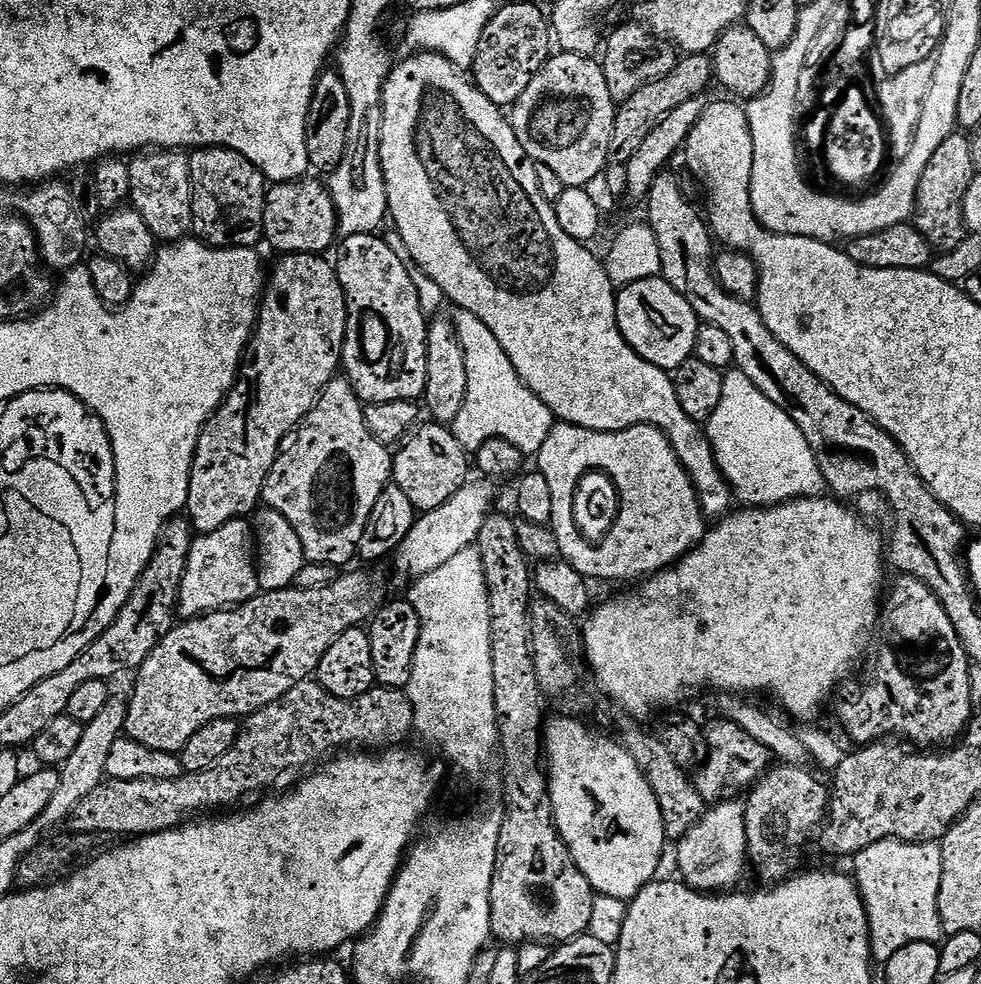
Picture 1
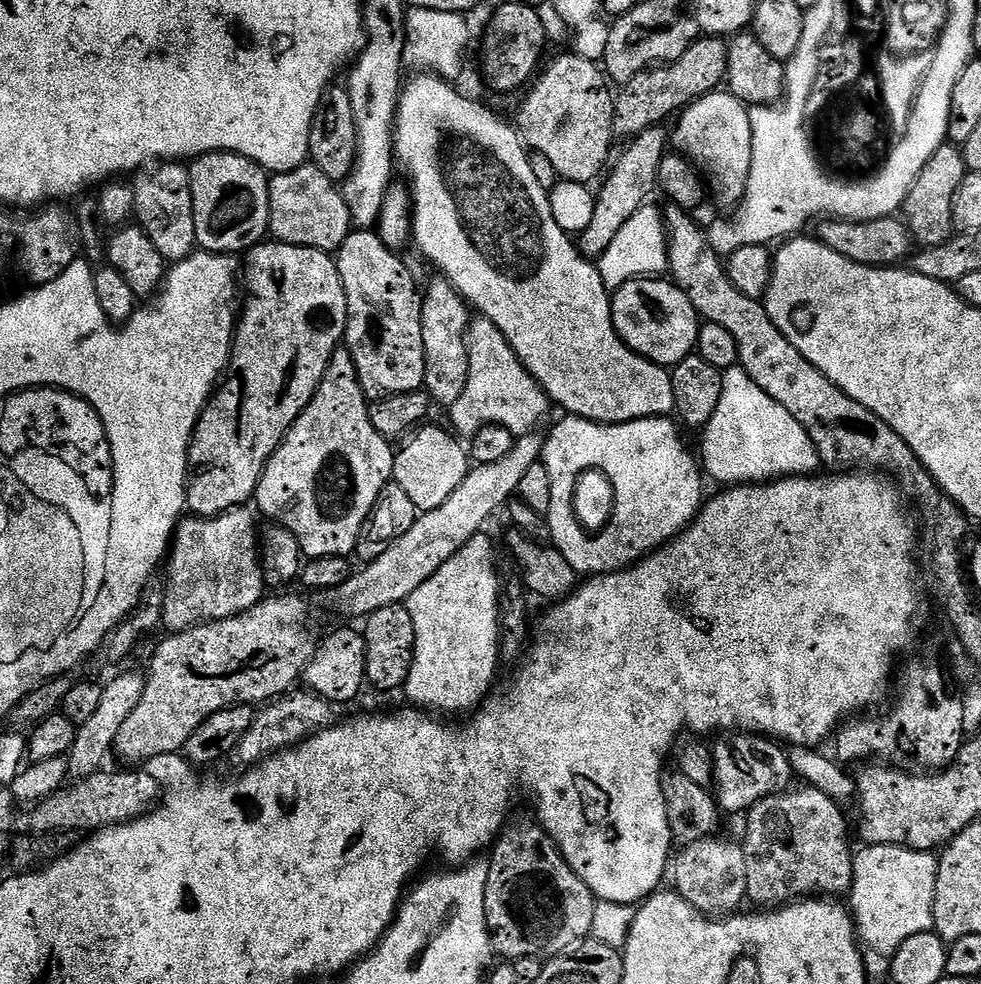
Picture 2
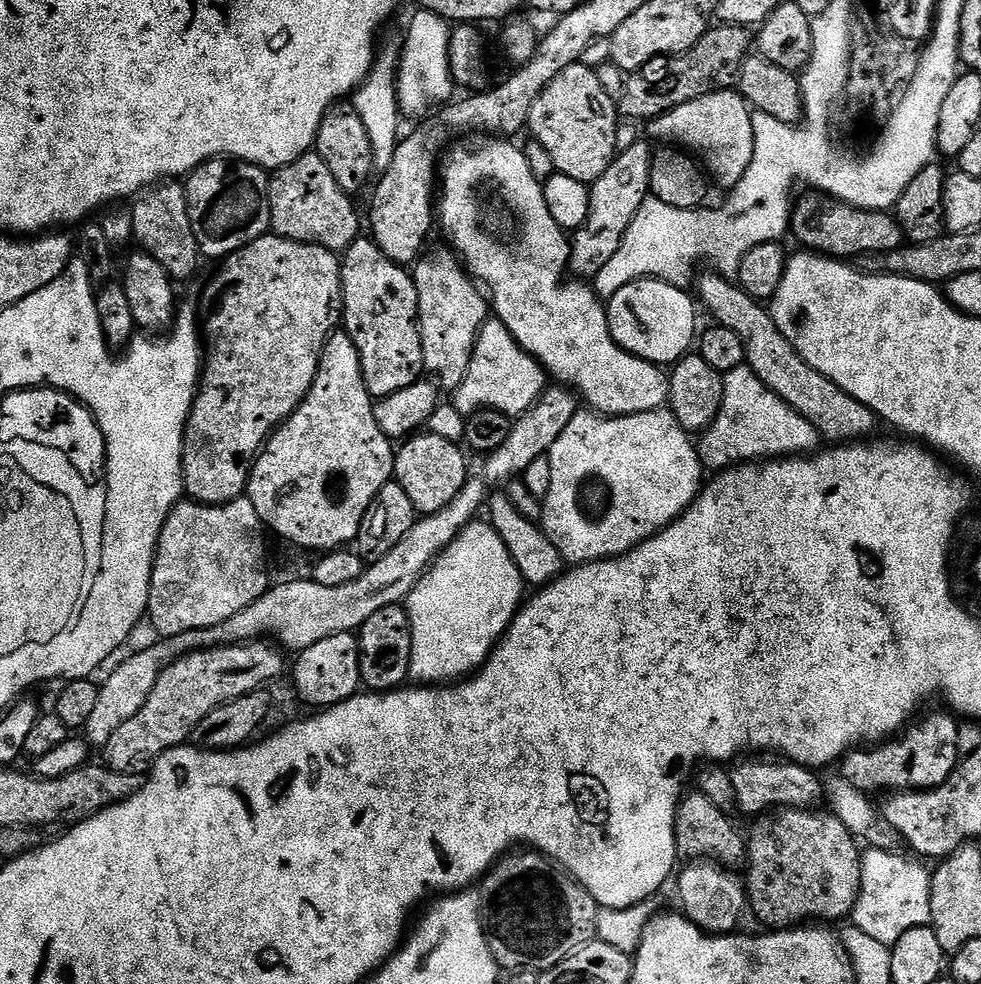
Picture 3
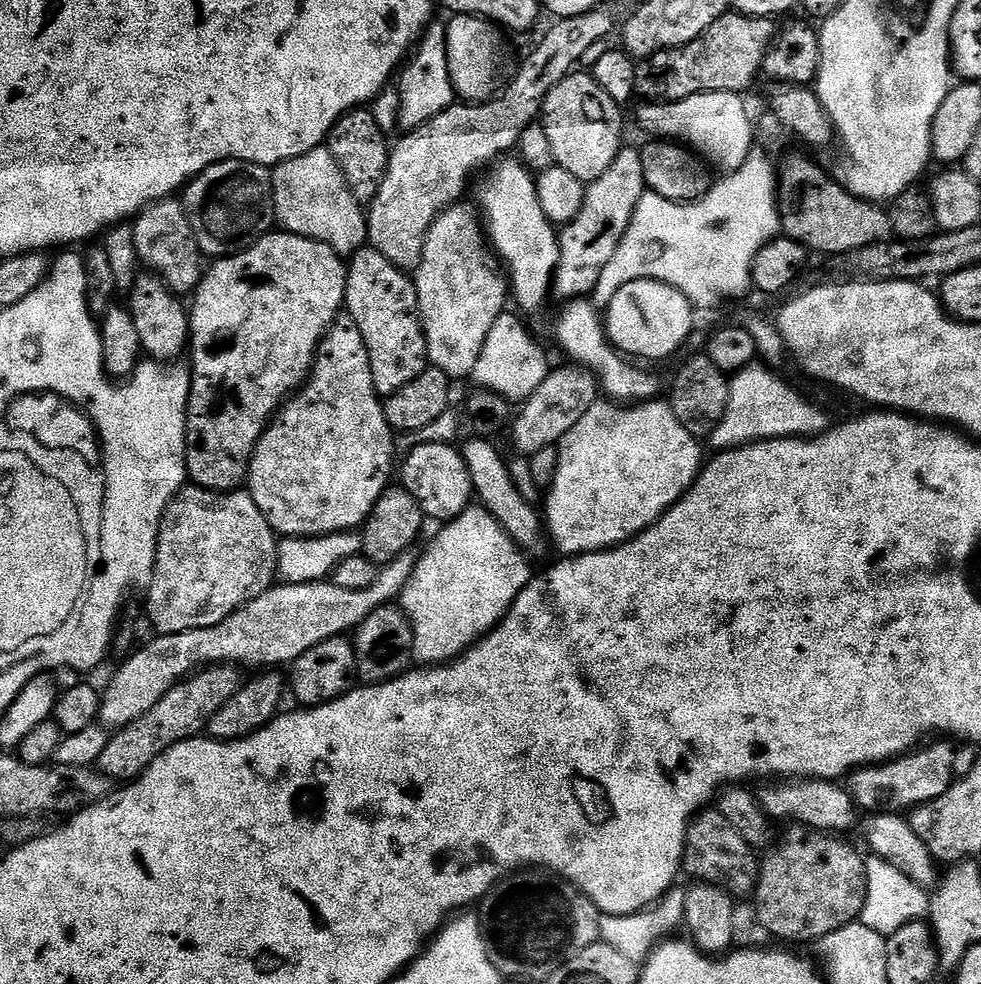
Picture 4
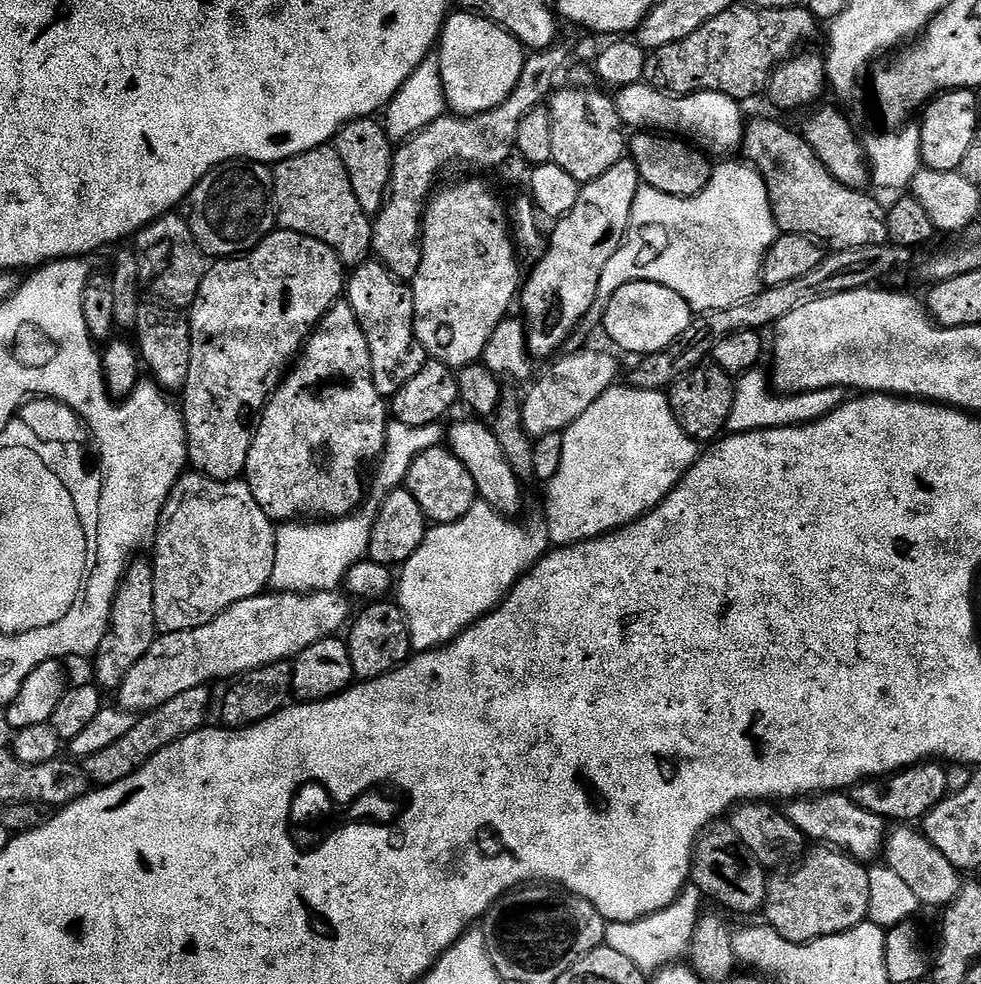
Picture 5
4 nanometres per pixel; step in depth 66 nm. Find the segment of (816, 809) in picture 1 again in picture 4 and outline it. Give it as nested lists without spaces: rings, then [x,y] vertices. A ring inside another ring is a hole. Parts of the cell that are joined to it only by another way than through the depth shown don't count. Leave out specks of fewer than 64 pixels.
[[[803,826],[789,827],[789,832],[780,840],[780,845],[769,854],[765,860],[759,861],[760,876],[756,880],[756,891],[754,893],[754,901],[756,900],[756,920],[769,932],[772,936],[785,936],[788,940],[808,940],[819,938],[830,934],[834,930],[842,930],[842,926],[847,924],[855,924],[860,919],[862,910],[866,906],[866,860],[860,857],[860,852],[852,844],[847,844],[847,839],[841,838],[839,835],[831,832],[817,832],[814,828],[805,828]]]

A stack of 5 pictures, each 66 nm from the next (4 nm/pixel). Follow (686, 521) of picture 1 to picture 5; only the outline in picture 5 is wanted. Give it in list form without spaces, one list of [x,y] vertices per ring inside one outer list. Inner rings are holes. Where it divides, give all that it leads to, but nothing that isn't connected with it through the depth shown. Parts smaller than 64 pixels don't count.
[[[628,384],[609,388],[569,428],[565,428],[562,435],[562,463],[558,466],[558,474],[547,481],[548,493],[544,496],[542,513],[542,519],[548,525],[548,539],[556,546],[605,536],[634,523],[647,512],[653,512],[698,459],[697,441],[678,426],[667,393],[638,390]]]

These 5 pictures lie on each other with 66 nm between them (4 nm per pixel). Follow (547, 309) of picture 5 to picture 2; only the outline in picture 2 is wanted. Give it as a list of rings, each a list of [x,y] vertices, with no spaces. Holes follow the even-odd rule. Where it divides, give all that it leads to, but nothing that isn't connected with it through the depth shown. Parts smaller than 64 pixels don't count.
[[[657,126],[646,130],[642,134],[631,137],[627,141],[628,149],[621,154],[611,165],[610,171],[603,177],[604,185],[600,192],[595,193],[596,205],[594,206],[594,218],[590,218],[590,226],[586,226],[584,232],[579,233],[578,247],[583,255],[589,258],[599,258],[608,249],[610,242],[614,242],[614,234],[634,218],[639,208],[645,207],[648,195],[658,188],[658,170],[662,158],[666,155],[666,145],[670,136],[663,127]]]

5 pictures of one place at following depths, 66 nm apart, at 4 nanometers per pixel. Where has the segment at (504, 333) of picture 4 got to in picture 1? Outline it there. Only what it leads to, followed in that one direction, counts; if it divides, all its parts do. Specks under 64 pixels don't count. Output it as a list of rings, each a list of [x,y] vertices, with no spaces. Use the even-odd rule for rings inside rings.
[[[461,308],[453,313],[450,319],[456,330],[456,341],[466,358],[466,398],[462,410],[458,410],[458,418],[450,424],[454,438],[458,438],[469,454],[476,453],[482,442],[491,440],[510,442],[510,446],[518,446],[525,454],[539,453],[554,423],[550,406],[525,386],[518,370],[514,370],[514,362],[510,362],[506,350],[502,350],[498,338],[490,334],[482,318],[474,318],[474,314]]]

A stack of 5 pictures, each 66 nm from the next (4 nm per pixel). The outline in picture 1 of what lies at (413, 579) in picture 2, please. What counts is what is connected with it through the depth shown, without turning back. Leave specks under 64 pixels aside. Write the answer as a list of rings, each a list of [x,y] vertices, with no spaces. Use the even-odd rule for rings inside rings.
[[[488,478],[469,479],[460,487],[458,494],[446,498],[442,506],[420,512],[410,534],[406,534],[404,541],[396,547],[394,561],[397,574],[412,576],[410,578],[424,577],[438,570],[438,566],[450,562],[454,554],[462,554],[462,550],[473,547],[482,530],[482,522],[494,512],[492,503],[496,500],[496,488],[492,484],[495,483]]]

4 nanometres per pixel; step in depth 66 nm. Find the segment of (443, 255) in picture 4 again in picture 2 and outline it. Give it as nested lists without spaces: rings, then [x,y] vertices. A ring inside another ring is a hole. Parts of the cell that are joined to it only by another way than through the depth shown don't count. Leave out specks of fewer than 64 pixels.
[[[443,278],[429,279],[423,289],[422,299],[424,302],[422,342],[426,354],[423,391],[428,393],[433,405],[451,406],[454,402],[458,402],[458,398],[462,398],[462,390],[466,390],[466,378],[470,370],[468,361],[470,305],[456,293],[456,287]]]

